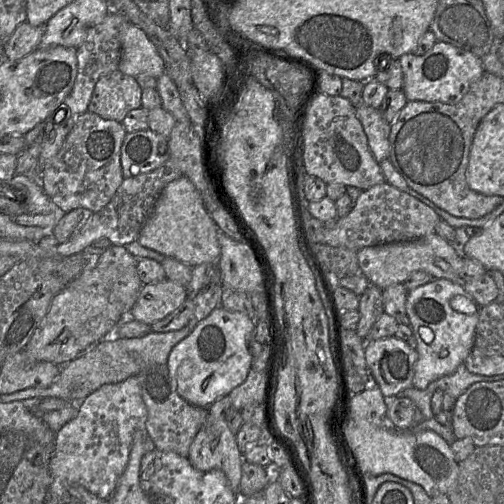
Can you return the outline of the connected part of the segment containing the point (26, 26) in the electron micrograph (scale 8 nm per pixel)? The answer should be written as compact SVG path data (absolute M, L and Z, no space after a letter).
M27 21L20 24L4 45L4 59L15 61L35 51L44 32L45 25L32 26Z

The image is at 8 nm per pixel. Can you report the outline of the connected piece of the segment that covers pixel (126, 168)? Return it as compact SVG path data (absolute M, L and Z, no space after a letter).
M150 130L127 133L121 146L124 179L151 172L169 159L167 138Z

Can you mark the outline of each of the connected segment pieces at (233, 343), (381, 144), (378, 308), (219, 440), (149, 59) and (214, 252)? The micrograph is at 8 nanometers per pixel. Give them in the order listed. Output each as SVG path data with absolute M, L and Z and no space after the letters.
M221 305L216 307L169 353L166 365L176 382L178 394L194 406L208 408L214 401L227 396L233 388L242 384L251 369L252 356L249 351L249 343L253 330L254 323L246 314L229 311Z
M363 102L356 106L356 116L367 136L369 148L380 164L389 158L389 134L391 125L383 118L379 108L367 106Z
M370 284L359 297L359 322L355 332L365 340L378 318L384 313L383 289Z
M206 417L190 445L188 459L197 470L223 471L232 490L238 492L243 455L225 418Z
M125 22L119 32L121 59L118 69L127 75L136 77L144 74L159 78L165 73L165 64L156 46L144 30Z
M181 176L164 187L137 241L143 247L194 267L205 262L217 263L221 254L219 230L207 212L201 194L187 177Z

